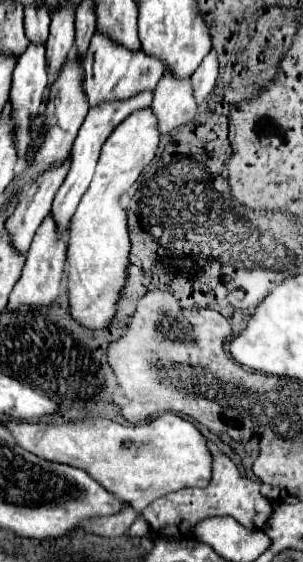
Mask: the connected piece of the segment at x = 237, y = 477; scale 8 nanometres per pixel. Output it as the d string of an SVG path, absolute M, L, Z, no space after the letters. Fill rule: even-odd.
M214 451L214 471L212 471L212 481L208 487L180 489L176 493L168 493L156 499L154 503L150 503L142 515L156 533L188 539L192 527L206 517L230 515L246 529L262 529L270 513L272 513L272 507L270 507L270 501L260 495L260 483L240 475L236 465L226 455L222 455L220 451Z

